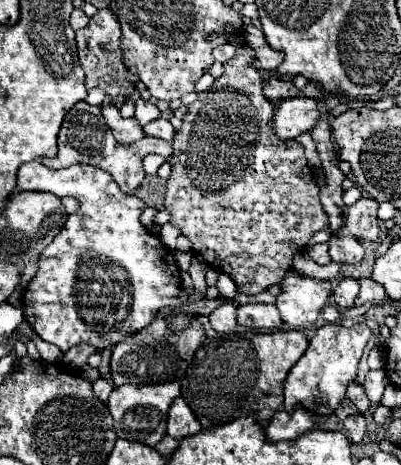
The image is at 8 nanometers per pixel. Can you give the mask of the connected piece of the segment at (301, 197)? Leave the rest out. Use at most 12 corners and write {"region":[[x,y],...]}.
{"region":[[238,48],[172,140],[164,196],[244,294],[330,228]]}

